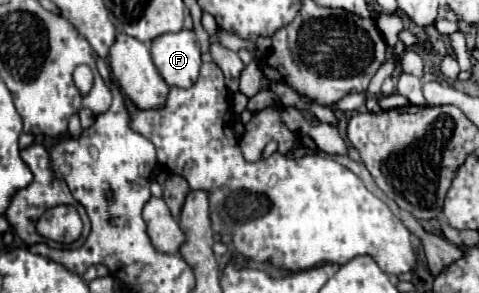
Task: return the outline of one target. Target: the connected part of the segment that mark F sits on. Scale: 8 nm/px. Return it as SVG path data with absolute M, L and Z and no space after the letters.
M178 31L156 37L150 53L158 73L170 87L192 87L202 67L200 43L194 31Z

